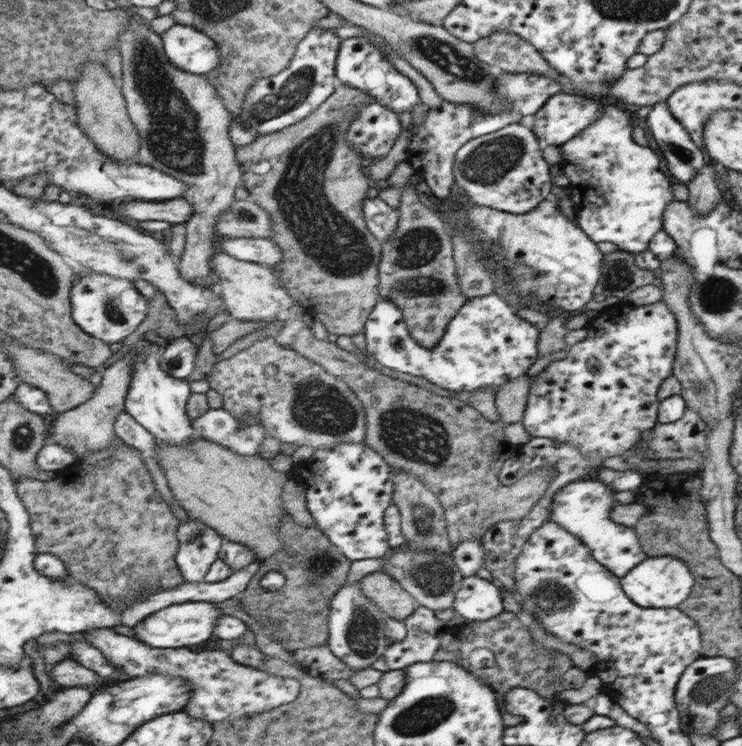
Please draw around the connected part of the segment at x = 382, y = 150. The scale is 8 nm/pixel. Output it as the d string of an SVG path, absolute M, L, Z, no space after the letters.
M371 102L363 106L355 118L350 122L349 138L350 144L366 158L390 158L394 154L394 146L402 142L402 130L406 130L406 122L402 122L402 114L391 110L390 106L382 103Z

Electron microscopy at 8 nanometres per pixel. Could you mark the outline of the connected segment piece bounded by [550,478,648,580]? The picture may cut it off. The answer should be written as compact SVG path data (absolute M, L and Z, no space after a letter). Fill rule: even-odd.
M585 478L567 484L552 496L550 522L556 522L561 528L580 537L585 546L593 552L593 558L621 580L630 570L641 565L648 555L637 532L632 527L618 524L611 518L610 510L618 503L614 494L616 491L602 483L600 479Z

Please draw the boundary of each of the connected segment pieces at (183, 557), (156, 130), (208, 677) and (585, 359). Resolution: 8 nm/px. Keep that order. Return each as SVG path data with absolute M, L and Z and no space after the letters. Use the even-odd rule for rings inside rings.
M192 518L181 523L177 536L180 550L176 562L180 564L182 573L189 583L204 582L210 569L221 559L222 548L229 538L201 520Z
M133 15L130 28L122 36L123 90L129 102L130 117L142 133L142 150L140 162L150 165L165 174L188 182L191 190L186 194L196 207L196 214L186 223L188 227L187 249L180 259L179 268L187 281L208 276L213 273L212 258L221 252L218 240L218 222L220 216L236 202L238 188L246 184L246 171L240 162L237 145L230 134L230 127L236 116L226 107L220 90L209 80L208 75L198 75L177 68L165 50L163 34L155 32L150 21Z
M112 627L90 629L85 640L92 642L96 649L116 664L118 671L122 670L126 674L126 680L168 673L190 679L194 683L194 698L183 710L196 718L206 719L214 724L218 721L234 721L244 715L254 716L256 713L271 711L293 703L301 696L304 687L298 678L286 678L238 663L231 652L223 649L206 650L206 652L194 652L194 650L188 650L188 647L180 650L162 650L136 637L120 634L112 630Z
M662 300L642 306L633 305L623 307L617 305L600 312L598 316L588 322L586 326L587 337L569 347L570 351L566 358L550 362L538 374L538 378L532 382L532 385L529 386L527 406L524 412L524 418L522 418L526 432L534 437L552 438L562 443L566 441L566 443L578 445L580 447L580 453L584 457L598 455L600 459L605 460L610 456L622 456L622 453L628 452L630 447L636 446L637 442L641 440L642 433L650 431L658 423L657 411L660 409L660 402L657 394L662 382L673 374L674 358L677 358L678 326L679 324L677 323L675 314L666 307L666 303Z

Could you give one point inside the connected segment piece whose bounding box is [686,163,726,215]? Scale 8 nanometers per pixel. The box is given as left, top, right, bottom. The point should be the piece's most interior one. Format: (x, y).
(704, 194)

